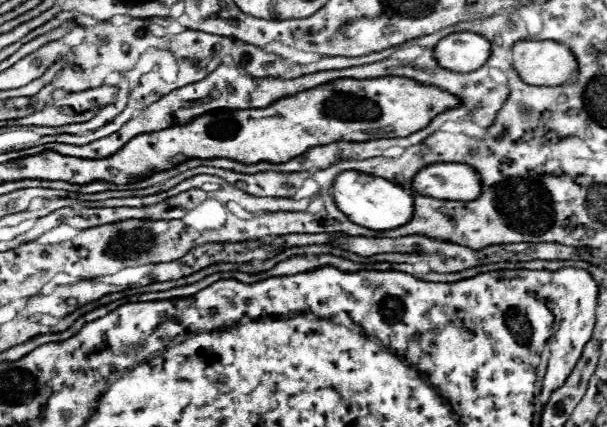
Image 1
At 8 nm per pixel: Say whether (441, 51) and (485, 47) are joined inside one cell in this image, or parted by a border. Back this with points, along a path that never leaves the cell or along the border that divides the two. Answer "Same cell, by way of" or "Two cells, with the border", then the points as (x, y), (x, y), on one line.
Same cell, by way of (463, 50)

